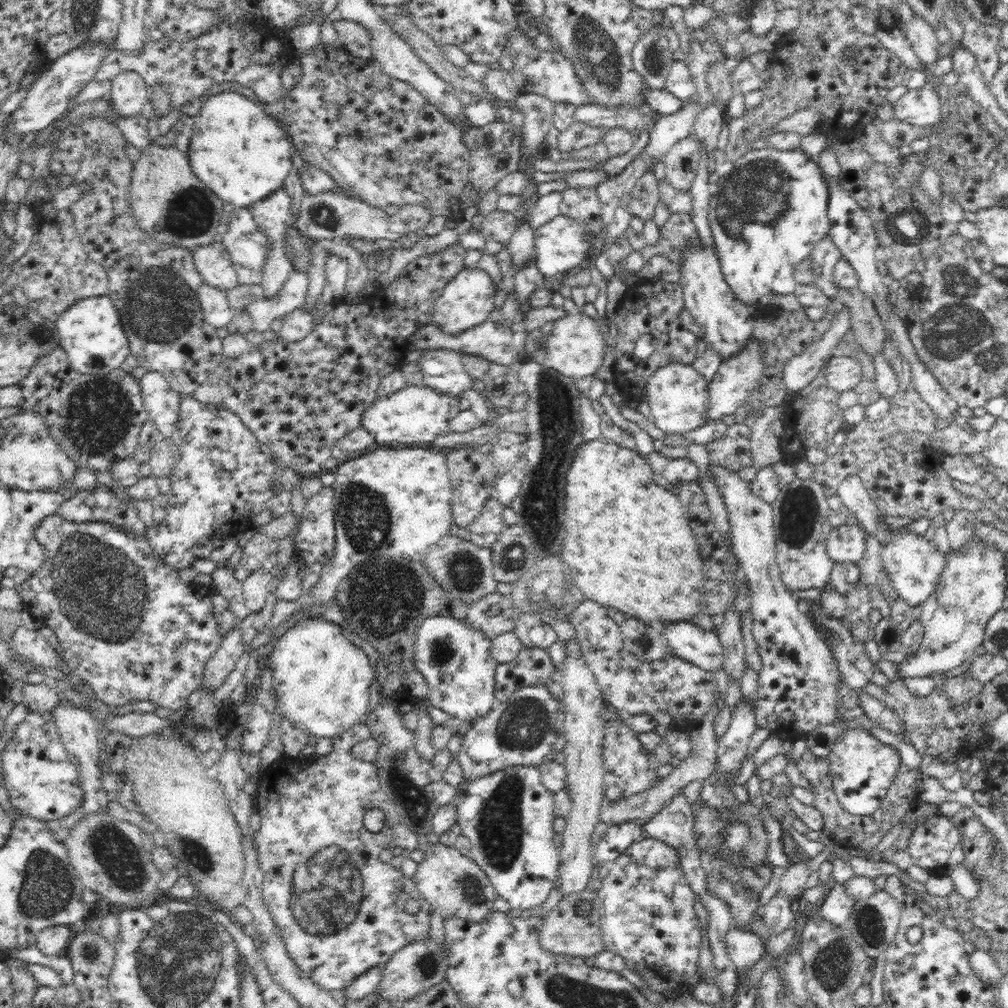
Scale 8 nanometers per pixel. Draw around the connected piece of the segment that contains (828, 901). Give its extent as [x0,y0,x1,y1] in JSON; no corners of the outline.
[820,883,855,927]

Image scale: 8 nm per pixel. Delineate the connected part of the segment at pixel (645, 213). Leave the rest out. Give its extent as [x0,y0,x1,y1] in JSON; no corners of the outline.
[629,172,660,221]

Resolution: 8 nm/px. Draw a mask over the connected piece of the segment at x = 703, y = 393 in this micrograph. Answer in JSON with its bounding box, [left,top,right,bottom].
[643,361,709,434]

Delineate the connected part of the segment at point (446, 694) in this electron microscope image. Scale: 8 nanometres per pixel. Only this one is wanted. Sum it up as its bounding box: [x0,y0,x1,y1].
[414,615,497,723]

